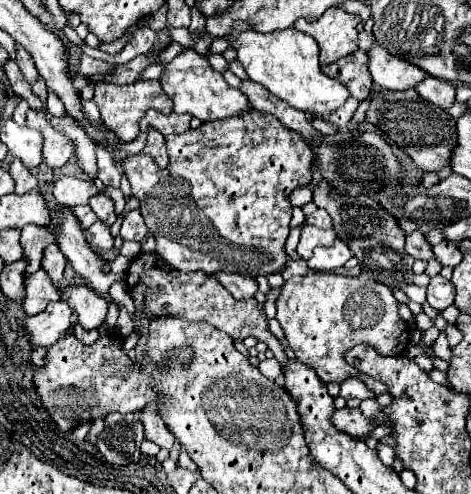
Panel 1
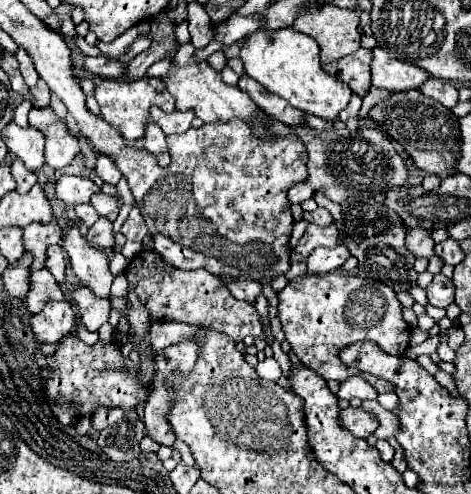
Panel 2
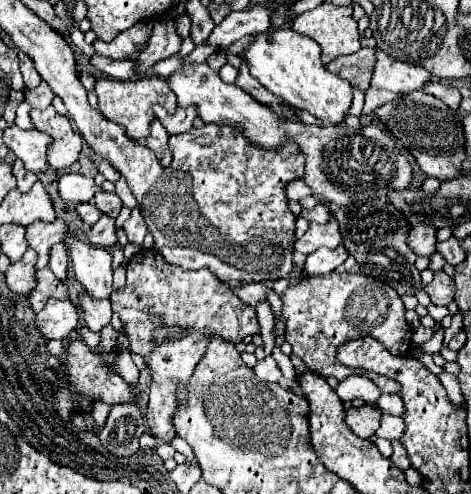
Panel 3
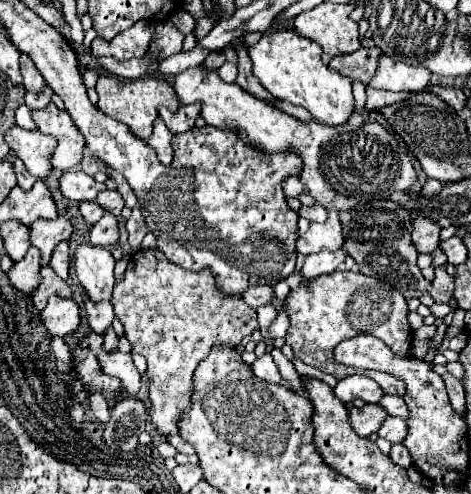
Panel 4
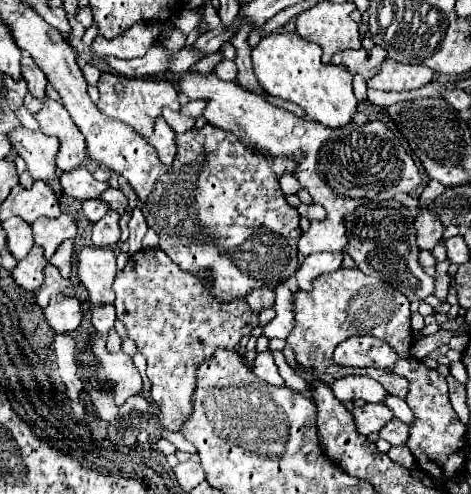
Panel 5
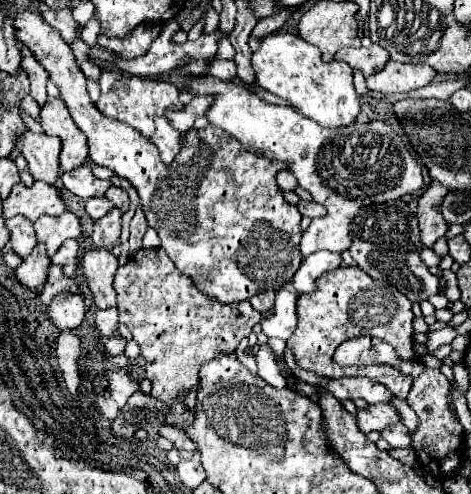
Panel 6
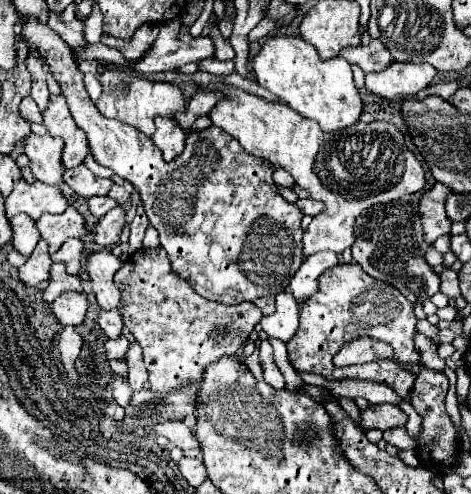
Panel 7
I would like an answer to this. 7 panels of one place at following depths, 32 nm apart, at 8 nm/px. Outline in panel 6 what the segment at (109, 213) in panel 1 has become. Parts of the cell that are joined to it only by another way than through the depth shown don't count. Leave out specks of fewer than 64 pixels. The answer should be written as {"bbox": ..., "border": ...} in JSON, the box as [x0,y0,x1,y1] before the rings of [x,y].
{"bbox":[104,186,128,212],"border":[[[112,186],[104,196],[108,196],[108,200],[114,202],[114,206],[116,206],[120,212],[126,212],[126,210],[128,210],[128,194],[126,194],[122,188]]]}

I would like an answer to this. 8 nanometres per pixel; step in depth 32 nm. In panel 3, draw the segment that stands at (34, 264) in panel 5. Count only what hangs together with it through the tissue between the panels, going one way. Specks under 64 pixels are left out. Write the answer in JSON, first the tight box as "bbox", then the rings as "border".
{"bbox":[4,250,36,296],"border":[[[26,250],[26,254],[18,260],[18,262],[12,262],[8,266],[8,270],[4,272],[6,276],[6,284],[8,284],[8,290],[16,296],[28,296],[28,292],[32,290],[32,284],[36,282],[34,280],[34,262],[36,262],[36,252],[32,250]]]}

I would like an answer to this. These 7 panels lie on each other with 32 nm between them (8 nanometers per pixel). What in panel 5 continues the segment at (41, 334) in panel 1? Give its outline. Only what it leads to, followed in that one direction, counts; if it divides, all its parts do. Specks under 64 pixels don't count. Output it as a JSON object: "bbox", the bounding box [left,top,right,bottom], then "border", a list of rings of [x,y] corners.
{"bbox":[44,294,82,334],"border":[[[62,294],[52,296],[50,304],[44,308],[44,316],[48,326],[56,334],[66,334],[78,328],[82,320],[82,304],[78,298],[68,298]]]}

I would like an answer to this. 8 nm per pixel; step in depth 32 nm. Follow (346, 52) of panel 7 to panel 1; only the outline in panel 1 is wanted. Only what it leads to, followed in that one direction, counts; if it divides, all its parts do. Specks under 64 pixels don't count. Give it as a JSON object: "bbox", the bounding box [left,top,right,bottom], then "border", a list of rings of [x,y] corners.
{"bbox":[322,50,370,102],"border":[[[356,50],[344,58],[340,58],[334,64],[322,66],[322,72],[338,82],[342,82],[350,96],[362,102],[370,90],[368,90],[368,56],[364,50]]]}

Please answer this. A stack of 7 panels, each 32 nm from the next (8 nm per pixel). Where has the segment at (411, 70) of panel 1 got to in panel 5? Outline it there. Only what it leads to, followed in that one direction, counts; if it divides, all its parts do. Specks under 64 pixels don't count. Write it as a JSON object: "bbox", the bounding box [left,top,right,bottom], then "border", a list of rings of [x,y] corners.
{"bbox":[368,58,434,92],"border":[[[386,58],[382,62],[380,72],[368,80],[368,88],[376,90],[386,90],[386,92],[402,92],[402,90],[418,90],[426,86],[432,80],[434,72],[426,66],[412,66],[412,64],[402,64]]]}

